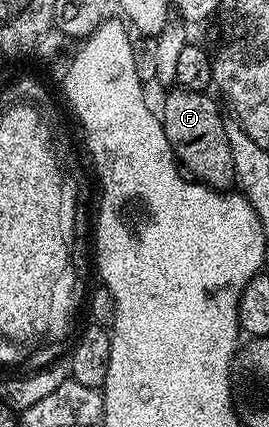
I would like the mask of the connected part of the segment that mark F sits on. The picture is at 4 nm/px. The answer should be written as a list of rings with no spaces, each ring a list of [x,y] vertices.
[[[172,89],[176,90],[170,91],[164,98],[162,121],[164,134],[168,137],[177,163],[195,181],[203,182],[213,190],[231,191],[236,186],[234,156],[230,152],[226,118],[220,115],[219,104],[211,98],[211,93],[202,90]]]

